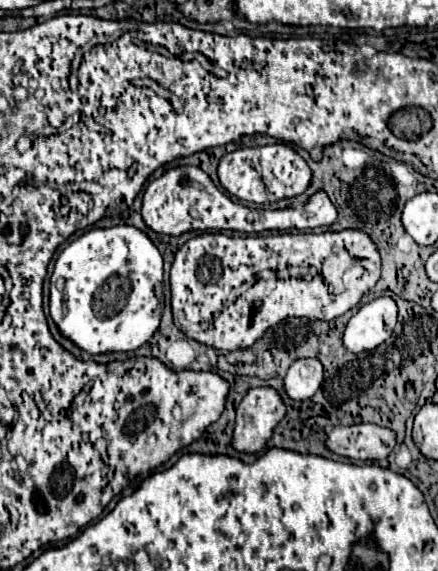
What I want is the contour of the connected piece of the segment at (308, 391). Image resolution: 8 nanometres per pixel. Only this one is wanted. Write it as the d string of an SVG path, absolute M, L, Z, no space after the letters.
M317 358L295 360L283 378L285 392L295 402L311 398L319 390L321 382L323 382L323 366Z

